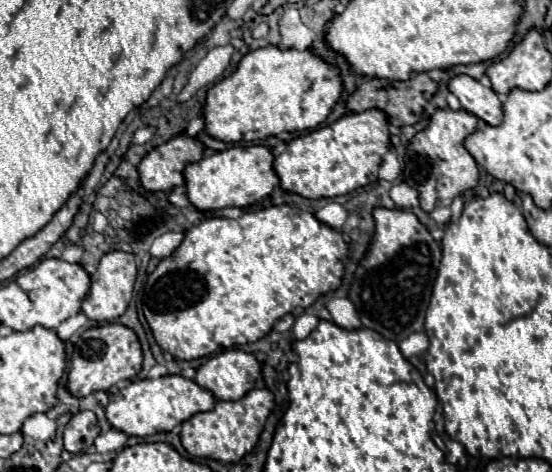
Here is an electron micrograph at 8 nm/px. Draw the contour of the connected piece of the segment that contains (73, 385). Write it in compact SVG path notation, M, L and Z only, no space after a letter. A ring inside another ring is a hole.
M121 323L91 327L81 335L79 343L75 345L67 389L75 397L85 397L101 389L107 391L119 381L133 379L141 371L141 367L143 367L143 349L133 329Z

